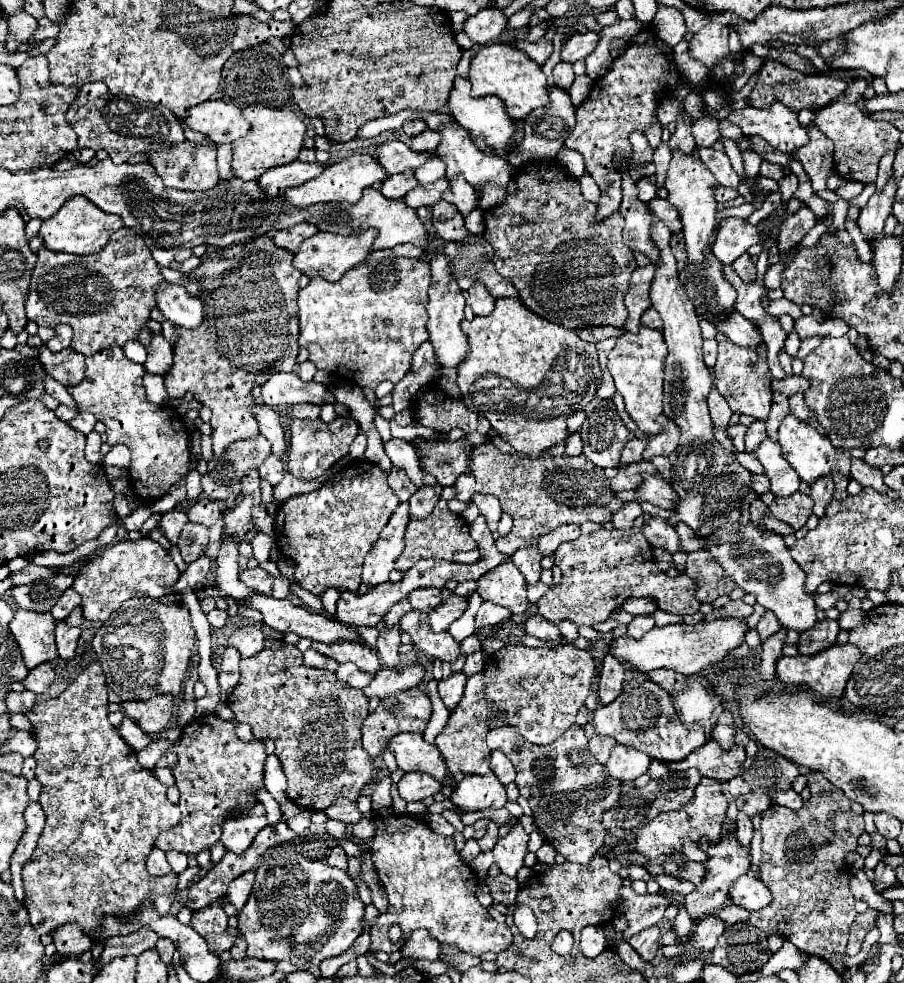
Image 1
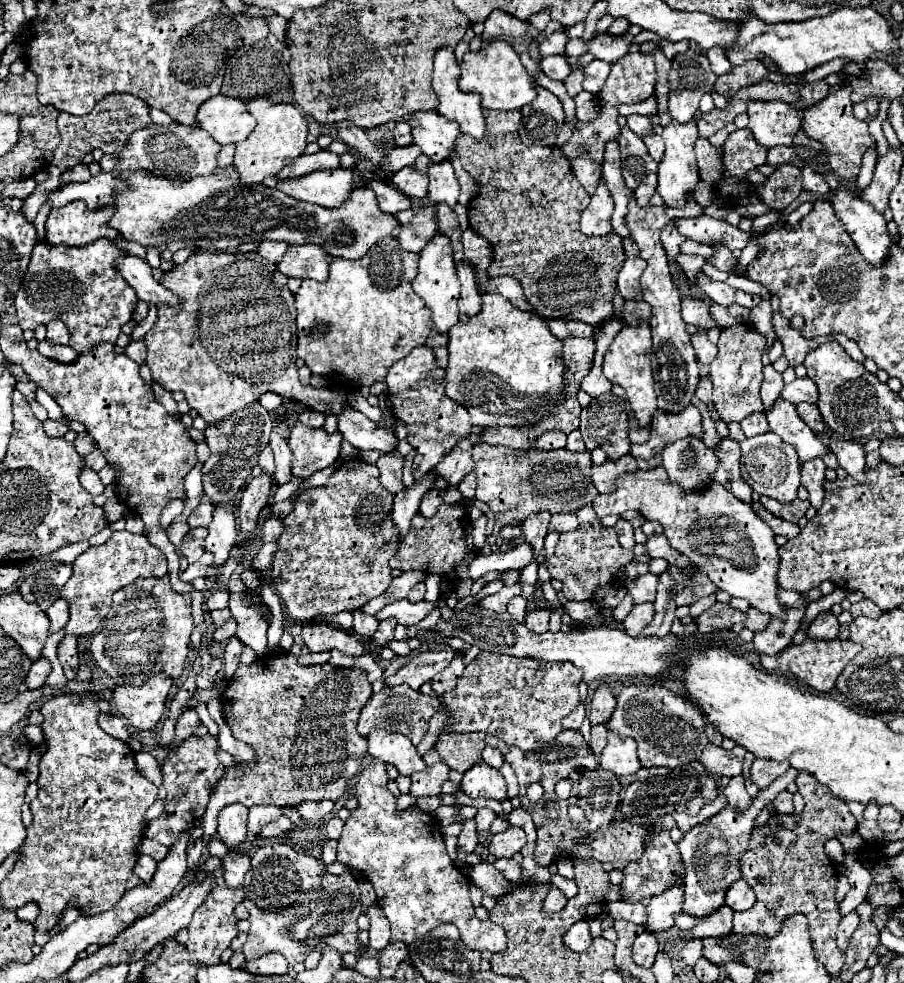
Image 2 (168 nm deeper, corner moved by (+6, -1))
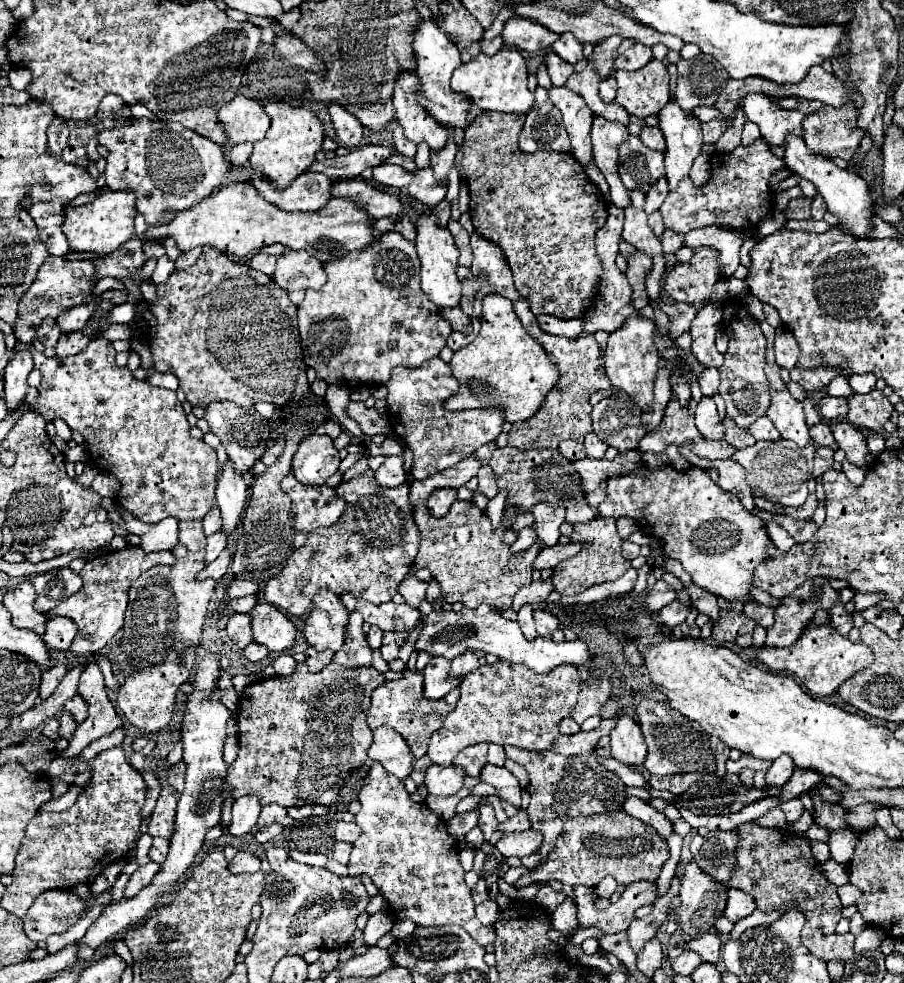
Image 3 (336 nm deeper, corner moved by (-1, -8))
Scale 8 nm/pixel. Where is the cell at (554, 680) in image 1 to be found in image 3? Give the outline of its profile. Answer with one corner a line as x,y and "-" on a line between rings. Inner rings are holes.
498,660
492,666
478,666
474,672
466,674
460,684
456,708
446,716
444,726
432,734
428,756
438,766
450,766
460,750
480,742
546,752
560,736
558,724
562,718
570,716
578,692
580,676
574,666
558,666
558,670
548,674
536,674
506,660

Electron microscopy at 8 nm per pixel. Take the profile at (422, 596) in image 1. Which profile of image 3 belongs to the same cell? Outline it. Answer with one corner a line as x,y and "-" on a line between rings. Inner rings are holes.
408,576
408,578
404,578
404,582
398,586
398,592
404,596
406,604
418,608
420,602
426,600
426,588
428,588
426,582
420,582
418,578

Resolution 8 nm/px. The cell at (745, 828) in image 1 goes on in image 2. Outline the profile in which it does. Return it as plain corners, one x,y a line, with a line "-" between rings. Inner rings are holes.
743,775
733,777
731,783
723,789
723,795
729,799
729,805
737,807
738,811
743,811
751,805
751,797
745,791
745,779
743,779

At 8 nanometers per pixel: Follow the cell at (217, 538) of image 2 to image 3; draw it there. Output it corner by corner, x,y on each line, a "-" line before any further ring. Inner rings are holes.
226,464
222,478
216,484
216,504
222,514
222,530
220,532
226,534
228,538
236,534
240,516
246,508
246,500
248,500
246,482
238,474
234,474
230,464

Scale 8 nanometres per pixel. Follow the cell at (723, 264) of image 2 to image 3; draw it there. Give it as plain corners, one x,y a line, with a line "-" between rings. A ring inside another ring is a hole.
706,226
696,228
684,236
684,244
692,250
696,248
714,248
716,260
720,262
720,274
732,276
734,270
740,266
740,248
746,238
742,230
734,228
720,228
720,226

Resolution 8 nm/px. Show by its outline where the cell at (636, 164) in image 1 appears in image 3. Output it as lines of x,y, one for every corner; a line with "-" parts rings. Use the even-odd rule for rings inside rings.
630,136
620,146
618,172
626,190
642,190
646,194
650,186
664,176
664,156
642,146
638,136

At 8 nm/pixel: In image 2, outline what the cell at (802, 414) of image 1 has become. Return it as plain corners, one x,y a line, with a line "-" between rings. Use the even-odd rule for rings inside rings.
799,403
797,405
797,413
799,417
815,431
815,433
823,433
825,431
825,423
823,423
823,417
819,415
819,409
815,405
809,405
809,403

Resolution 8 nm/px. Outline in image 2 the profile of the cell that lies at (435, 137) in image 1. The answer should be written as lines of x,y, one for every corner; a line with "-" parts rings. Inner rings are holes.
409,145
409,147
395,147
387,153
387,173
395,173
407,165
413,165
415,159
421,155
419,147

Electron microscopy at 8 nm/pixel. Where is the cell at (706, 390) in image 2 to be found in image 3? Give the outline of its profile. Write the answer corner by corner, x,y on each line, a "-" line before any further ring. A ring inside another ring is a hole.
706,368
700,376
698,376
698,384
702,388
702,394
712,398
718,392
718,370
714,368

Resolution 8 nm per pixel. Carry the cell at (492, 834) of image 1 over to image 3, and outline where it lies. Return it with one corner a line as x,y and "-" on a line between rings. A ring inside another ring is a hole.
482,806
482,808
478,808
478,814
480,814
478,826
484,832
484,838
490,840
492,834
496,832
496,828
498,828
498,820
494,816
494,808
492,806

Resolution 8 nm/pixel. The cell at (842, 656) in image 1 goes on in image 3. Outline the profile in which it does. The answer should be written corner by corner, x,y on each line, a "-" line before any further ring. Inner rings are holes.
830,624
808,626
802,636
788,648
758,648
756,658
774,672
792,672
802,684
816,696
830,696
838,686
848,680
854,672
864,670
874,662
874,652
866,644
852,644
846,636
840,636

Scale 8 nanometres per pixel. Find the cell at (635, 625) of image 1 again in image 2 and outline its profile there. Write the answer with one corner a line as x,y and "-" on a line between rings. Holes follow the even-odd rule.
641,603
641,605
635,605
635,607
631,609
631,613
627,615
627,619
623,621
627,635
637,637
637,635
653,621
653,617
655,617
653,603

